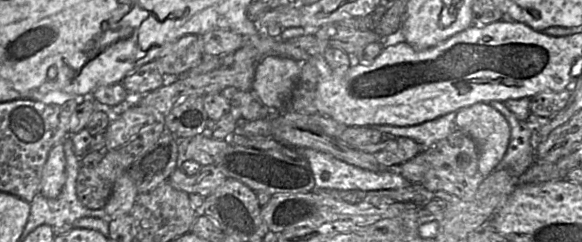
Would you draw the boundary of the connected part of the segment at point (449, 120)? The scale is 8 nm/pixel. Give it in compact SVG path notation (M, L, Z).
M451 112L434 120L413 126L373 125L386 137L406 137L413 139L423 148L430 148L446 138L454 129L457 112Z

